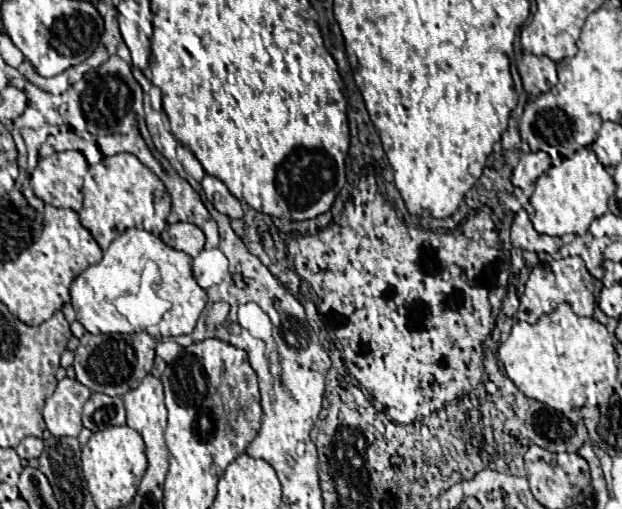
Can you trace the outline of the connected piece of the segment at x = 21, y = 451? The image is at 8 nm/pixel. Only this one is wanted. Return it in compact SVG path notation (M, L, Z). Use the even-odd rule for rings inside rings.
M36 436L24 438L24 440L16 446L16 452L18 452L18 456L24 458L24 460L38 458L40 452L42 452L42 438L36 438Z

